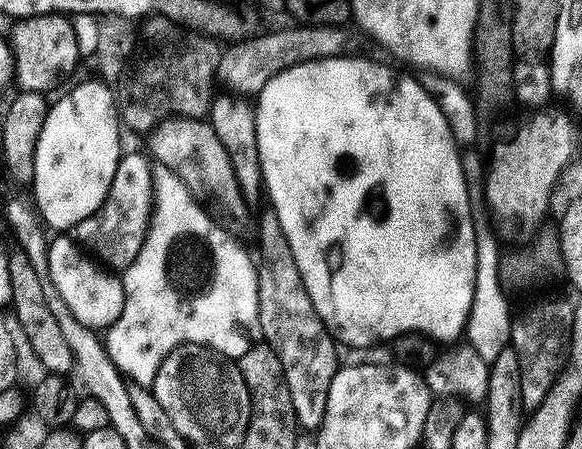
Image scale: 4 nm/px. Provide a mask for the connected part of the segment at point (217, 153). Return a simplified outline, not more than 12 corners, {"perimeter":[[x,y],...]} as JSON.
{"perimeter":[[164,117],[147,154],[189,191],[246,214],[234,167],[204,119]]}

